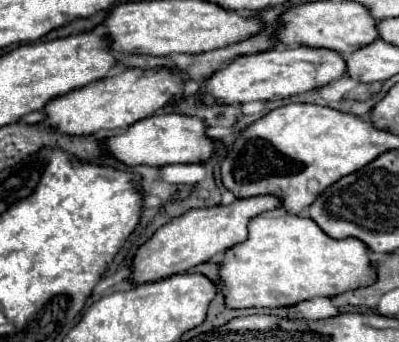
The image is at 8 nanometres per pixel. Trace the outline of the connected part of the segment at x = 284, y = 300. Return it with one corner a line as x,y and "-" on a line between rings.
281,211
271,215
263,213
249,223
249,241
225,253
221,279
227,287
225,303
229,309
287,307
373,285
377,271
371,263
369,247
361,239
333,239
313,219

